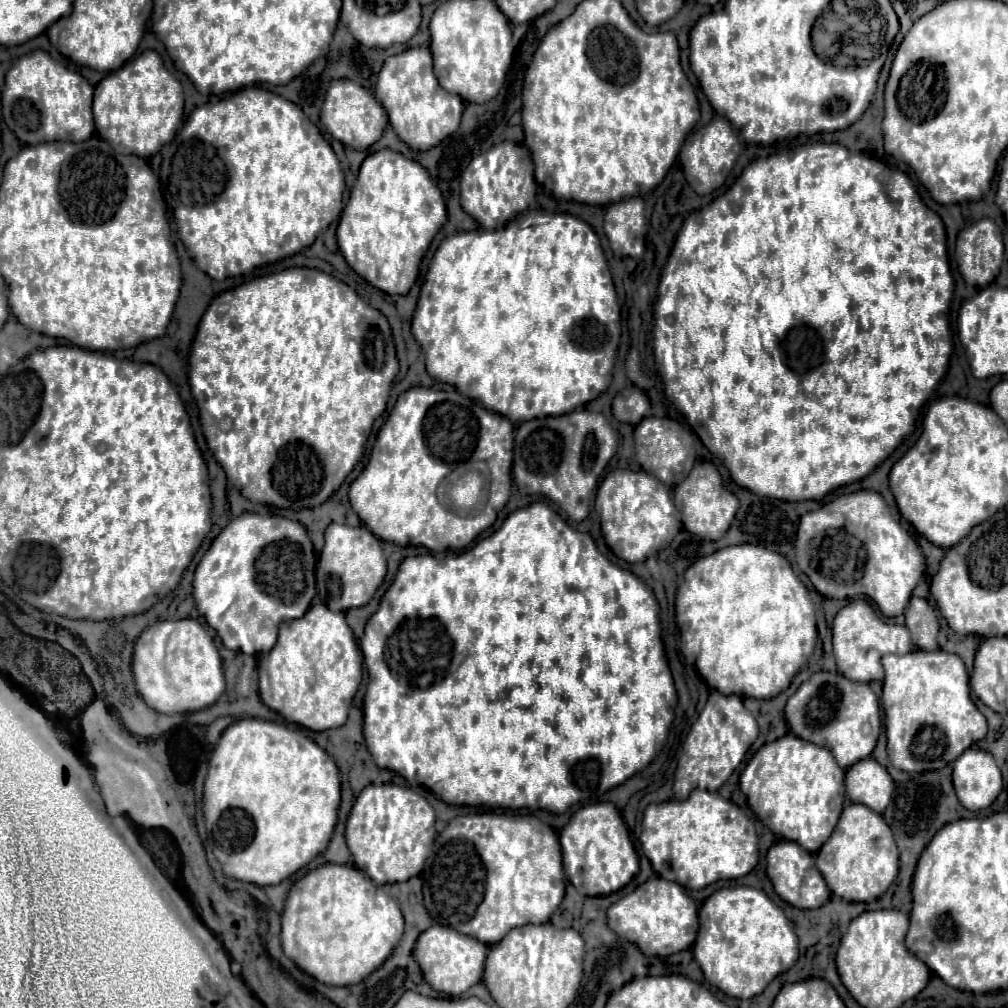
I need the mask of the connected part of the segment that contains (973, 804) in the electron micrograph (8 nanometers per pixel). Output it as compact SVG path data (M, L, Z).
M969 748L953 762L953 786L967 810L981 810L999 796L1003 780L989 752Z

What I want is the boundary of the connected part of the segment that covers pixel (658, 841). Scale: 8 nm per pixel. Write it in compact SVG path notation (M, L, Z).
M693 790L687 800L677 802L677 800L667 800L661 804L649 804L643 814L643 832L639 836L641 846L645 856L651 860L653 870L665 878L673 880L689 890L701 890L709 886L711 882L717 880L731 880L731 878L741 878L749 874L757 860L759 860L759 850L757 850L757 834L755 826L749 820L749 816L735 806L733 802L721 798L719 794L711 794L707 790Z

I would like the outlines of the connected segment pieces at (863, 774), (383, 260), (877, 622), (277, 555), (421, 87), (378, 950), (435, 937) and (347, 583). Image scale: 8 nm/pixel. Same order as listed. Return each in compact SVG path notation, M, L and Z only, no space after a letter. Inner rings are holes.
M865 758L847 770L845 790L845 806L863 804L881 814L891 800L893 778L875 758Z
M385 148L369 154L363 160L359 176L351 190L351 198L337 226L337 244L347 264L359 276L363 276L371 286L391 296L407 294L419 275L421 258L429 250L429 244L439 232L439 228L445 224L445 218L447 218L445 200L441 196L441 190L429 178L429 172L419 162L409 160L403 154Z
M855 600L841 608L833 620L833 656L837 670L847 680L857 682L871 682L871 680L883 680L883 668L881 668L881 656L885 654L907 654L911 650L911 640L905 626L895 626L883 622L875 610L869 606L867 600ZM905 634L905 644L901 644ZM873 652L875 652L875 664L873 664ZM875 666L875 678L869 678L869 670Z
M245 512L233 518L221 530L221 534L213 540L211 548L205 552L195 570L193 598L199 614L219 634L225 648L239 650L249 655L256 655L259 652L265 654L276 643L279 624L287 620L283 616L293 614L291 618L301 618L307 612L315 596L315 562L307 560L303 552L313 554L313 544L305 528L299 522L283 516L261 516ZM269 544L289 544L289 546L269 546ZM257 556L261 556L261 560L257 560ZM255 560L257 568L253 568ZM231 606L237 612L241 608L247 610L245 616L241 614L227 616Z
M427 46L409 48L385 60L375 86L375 98L389 114L389 124L397 136L415 152L425 152L459 128L463 100L445 92L433 72L433 56Z
M323 864L295 882L281 914L281 944L285 956L327 986L359 984L377 970L403 936L399 904L379 892L353 866Z
M431 926L417 938L413 954L433 990L449 996L459 996L481 980L487 946L471 936L459 934L449 926Z
M329 524L325 530L325 546L321 550L321 558L317 564L317 590L321 600L333 610L333 612L345 612L349 608L357 608L367 604L379 584L383 582L387 572L387 562L383 556L383 550L379 546L379 540L365 528L365 526L347 526L347 524Z

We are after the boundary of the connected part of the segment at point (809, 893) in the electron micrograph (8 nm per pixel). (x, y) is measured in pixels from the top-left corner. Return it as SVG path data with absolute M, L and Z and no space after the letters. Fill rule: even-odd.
M781 840L769 848L769 852L767 852L767 876L773 882L775 892L785 902L789 902L791 906L797 906L797 908L819 908L831 896L821 872L815 868L813 856L805 848L801 848L797 842Z

